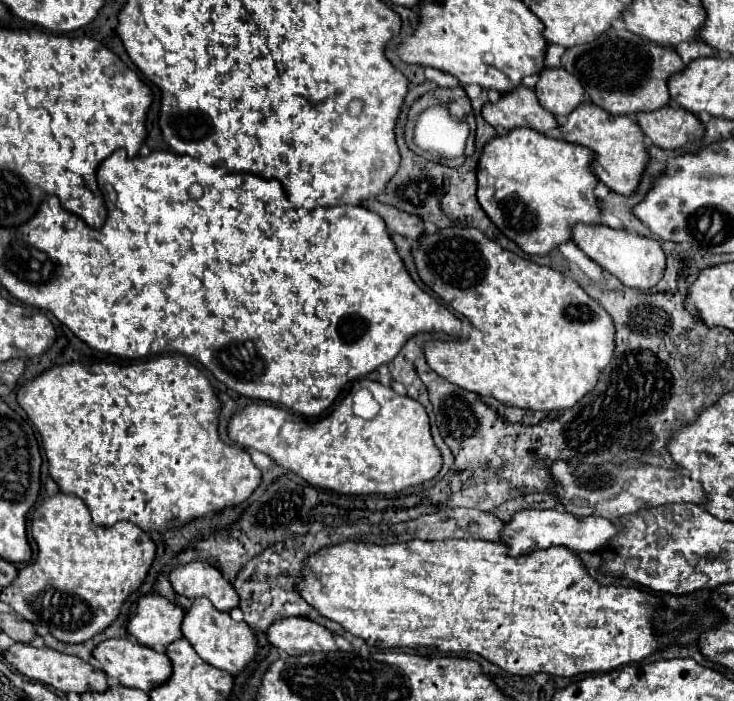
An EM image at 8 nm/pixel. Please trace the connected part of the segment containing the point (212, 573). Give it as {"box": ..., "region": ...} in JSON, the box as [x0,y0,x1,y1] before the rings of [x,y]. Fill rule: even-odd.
{"box":[170,562,238,612],"region":[[[190,562],[170,572],[170,582],[176,594],[194,598],[208,598],[220,612],[230,612],[238,606],[238,594],[234,586],[218,574],[218,568],[206,562]]]}

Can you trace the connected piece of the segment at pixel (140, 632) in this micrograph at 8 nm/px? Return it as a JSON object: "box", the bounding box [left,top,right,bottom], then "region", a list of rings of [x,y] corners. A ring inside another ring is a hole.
{"box":[128,594,184,650],"region":[[[146,594],[146,596],[142,596],[138,600],[136,614],[128,622],[128,632],[132,636],[136,636],[138,642],[144,644],[144,646],[166,650],[166,646],[170,646],[170,642],[176,642],[178,638],[184,638],[184,634],[182,634],[182,618],[184,618],[184,610],[180,606],[172,604],[170,600],[166,600],[160,594]]]}

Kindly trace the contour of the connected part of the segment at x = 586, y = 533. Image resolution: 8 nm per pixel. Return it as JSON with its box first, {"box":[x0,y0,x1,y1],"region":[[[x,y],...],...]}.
{"box":[502,510,622,556],"region":[[[524,510],[514,514],[514,518],[506,524],[502,532],[502,542],[508,544],[510,554],[514,556],[526,556],[534,550],[546,550],[552,546],[568,546],[576,552],[594,552],[602,548],[606,542],[610,542],[616,534],[622,532],[622,524],[610,522],[600,516],[590,518],[574,518],[574,514],[566,514],[560,510]]]}

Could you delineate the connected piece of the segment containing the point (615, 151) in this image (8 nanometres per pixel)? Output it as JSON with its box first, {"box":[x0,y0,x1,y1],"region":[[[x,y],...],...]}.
{"box":[560,102,650,196],"region":[[[586,102],[584,106],[578,106],[570,116],[564,126],[560,126],[564,132],[566,140],[572,144],[586,146],[596,152],[596,160],[592,164],[594,174],[604,182],[612,192],[616,194],[626,194],[632,196],[644,176],[644,170],[650,162],[648,146],[646,146],[646,136],[638,122],[630,116],[612,116],[600,106],[594,106],[592,102]]]}

